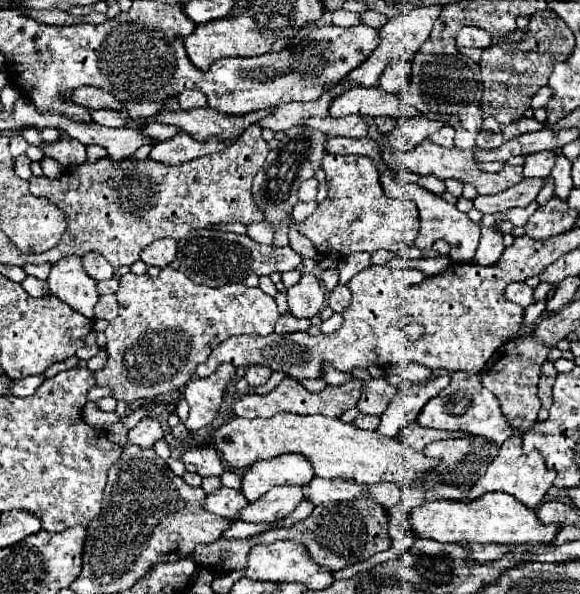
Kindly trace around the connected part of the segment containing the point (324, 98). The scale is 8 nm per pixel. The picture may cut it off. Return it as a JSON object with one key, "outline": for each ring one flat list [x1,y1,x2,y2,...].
{"outline":[[337,85,335,89,323,93,319,99,309,101,309,103,283,103,275,109,273,115,265,117,259,121,261,127,265,129,273,129,273,131,285,131,293,125,299,125,301,119,319,115,319,117,327,117,327,109,331,105,331,99,335,97,335,93,341,93,345,89,345,85]]}

